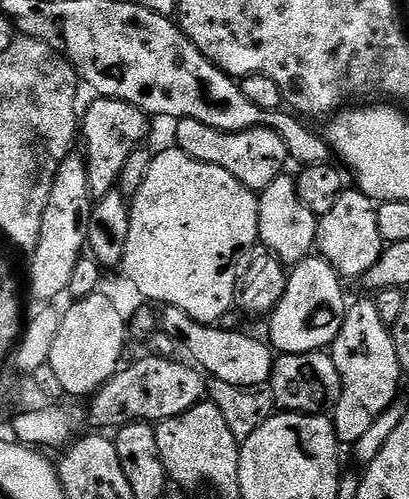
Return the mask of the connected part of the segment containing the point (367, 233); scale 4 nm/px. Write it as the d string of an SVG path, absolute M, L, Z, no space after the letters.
M345 190L333 202L333 210L329 214L318 217L319 229L315 235L315 248L318 255L333 270L339 273L340 277L348 281L366 277L373 266L381 258L385 247L381 238L381 230L377 230L377 204L376 201L363 195L358 190Z

